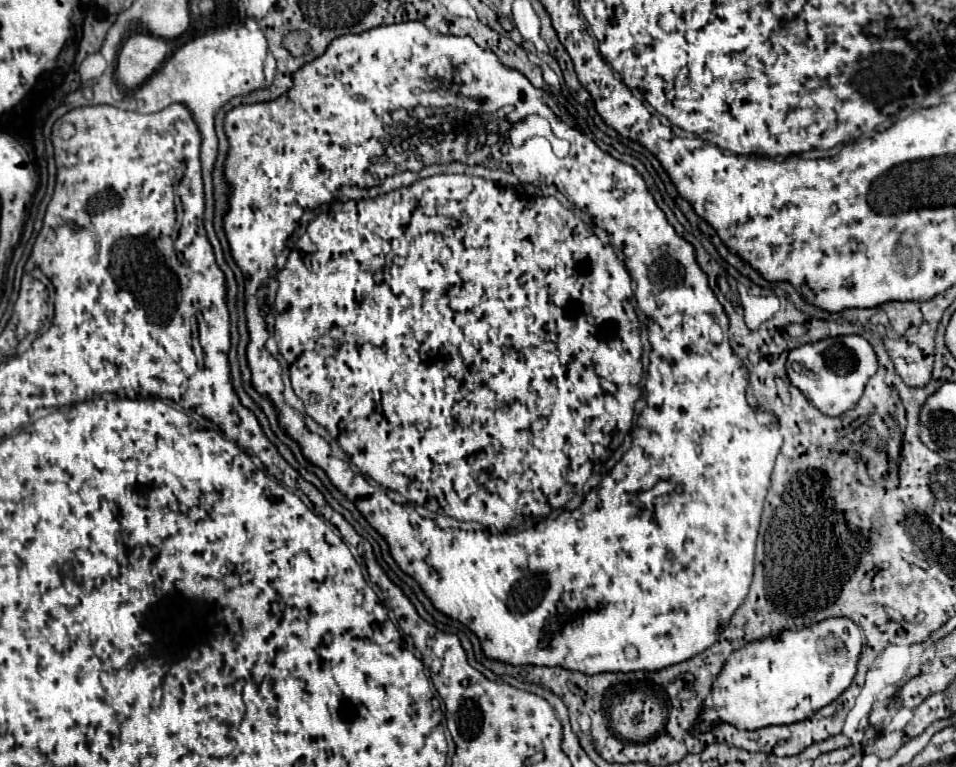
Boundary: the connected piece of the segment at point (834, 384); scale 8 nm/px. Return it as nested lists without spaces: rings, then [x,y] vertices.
[[[837,336],[791,350],[785,368],[789,382],[797,386],[819,412],[841,416],[863,396],[865,384],[877,372],[877,356],[863,336]]]

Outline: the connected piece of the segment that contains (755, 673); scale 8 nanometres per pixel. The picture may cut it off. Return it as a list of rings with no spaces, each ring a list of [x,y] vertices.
[[[829,618],[811,628],[785,630],[781,636],[747,644],[731,654],[717,676],[705,700],[699,730],[707,730],[717,722],[757,730],[813,716],[851,686],[863,646],[863,630],[849,618]]]

